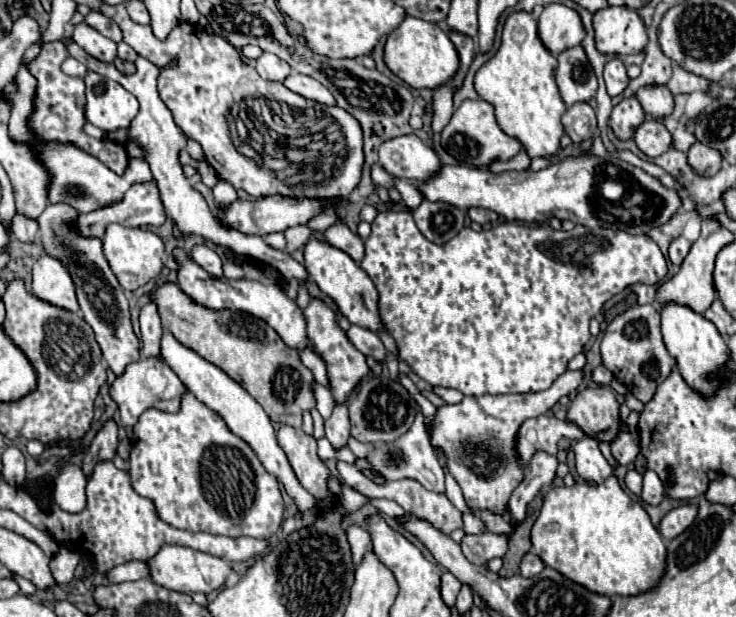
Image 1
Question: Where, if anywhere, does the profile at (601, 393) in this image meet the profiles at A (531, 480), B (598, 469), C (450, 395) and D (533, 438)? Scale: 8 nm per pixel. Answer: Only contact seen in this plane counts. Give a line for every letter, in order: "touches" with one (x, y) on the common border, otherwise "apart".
A: apart
B: touches (592, 437)
C: apart
D: touches (576, 426)

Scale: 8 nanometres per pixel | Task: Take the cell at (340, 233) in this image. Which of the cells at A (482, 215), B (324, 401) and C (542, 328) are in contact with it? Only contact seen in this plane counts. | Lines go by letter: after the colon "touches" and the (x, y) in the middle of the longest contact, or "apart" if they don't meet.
A: apart
B: apart
C: touches (363, 252)

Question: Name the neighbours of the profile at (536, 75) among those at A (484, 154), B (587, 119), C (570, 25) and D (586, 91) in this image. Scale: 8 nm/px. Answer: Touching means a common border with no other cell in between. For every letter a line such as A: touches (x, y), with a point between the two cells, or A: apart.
A: touches (498, 124)
B: touches (562, 121)
C: touches (542, 41)
D: touches (556, 83)

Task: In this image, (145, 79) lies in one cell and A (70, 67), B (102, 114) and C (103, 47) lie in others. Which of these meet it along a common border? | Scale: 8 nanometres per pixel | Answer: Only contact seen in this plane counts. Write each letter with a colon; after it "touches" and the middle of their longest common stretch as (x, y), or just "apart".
A: touches (79, 61)
B: touches (123, 86)
C: touches (87, 52)

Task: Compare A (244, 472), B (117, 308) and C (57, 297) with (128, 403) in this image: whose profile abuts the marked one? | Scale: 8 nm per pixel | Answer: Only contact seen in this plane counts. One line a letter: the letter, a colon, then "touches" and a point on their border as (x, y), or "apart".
A: touches (160, 410)
B: touches (128, 365)
C: apart

